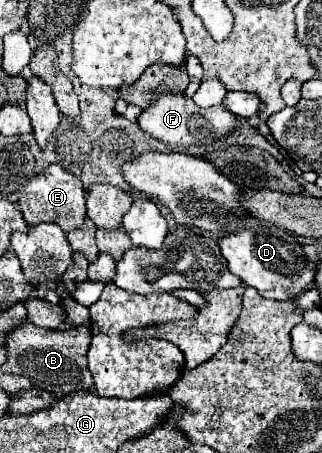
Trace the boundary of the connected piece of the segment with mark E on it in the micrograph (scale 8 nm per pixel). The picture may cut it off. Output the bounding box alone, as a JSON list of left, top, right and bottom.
[19,164,87,232]

